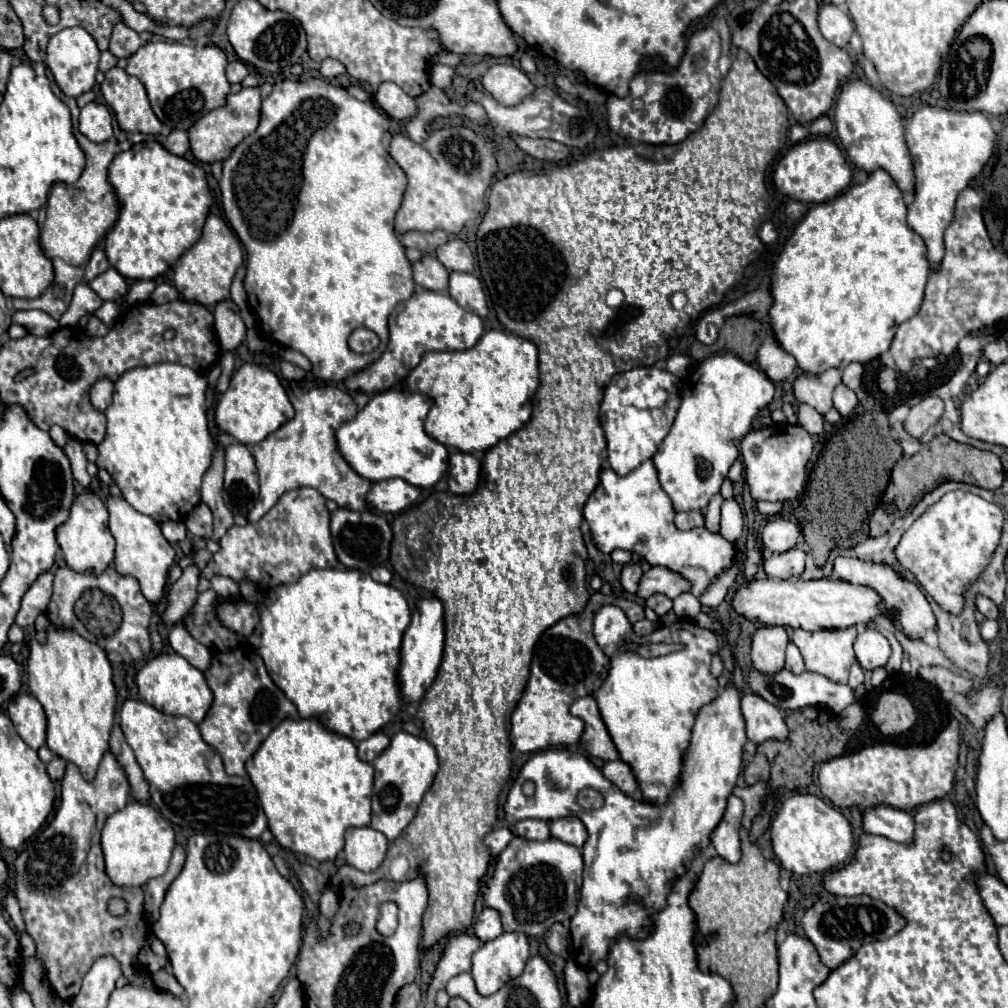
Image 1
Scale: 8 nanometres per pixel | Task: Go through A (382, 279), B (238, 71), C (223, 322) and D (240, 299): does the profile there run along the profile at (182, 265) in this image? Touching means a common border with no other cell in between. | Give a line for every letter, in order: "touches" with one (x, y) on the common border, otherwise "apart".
A: touches (237, 238)
B: apart
C: touches (220, 302)
D: touches (232, 280)

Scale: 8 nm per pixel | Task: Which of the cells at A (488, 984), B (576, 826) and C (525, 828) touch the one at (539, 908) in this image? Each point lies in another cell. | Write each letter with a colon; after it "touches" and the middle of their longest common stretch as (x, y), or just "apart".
A: touches (517, 931)
B: touches (566, 842)
C: touches (531, 839)

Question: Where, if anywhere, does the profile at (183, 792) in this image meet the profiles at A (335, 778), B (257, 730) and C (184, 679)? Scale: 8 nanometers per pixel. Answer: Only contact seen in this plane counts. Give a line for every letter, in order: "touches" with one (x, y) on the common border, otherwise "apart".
A: touches (259, 800)
B: touches (219, 754)
C: touches (168, 714)

